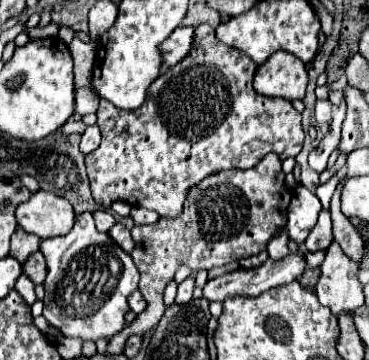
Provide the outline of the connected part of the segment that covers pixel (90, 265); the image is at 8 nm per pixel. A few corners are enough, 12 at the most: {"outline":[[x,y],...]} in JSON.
{"outline":[[79,214],[43,240],[43,318],[67,338],[127,326],[139,270]]}

